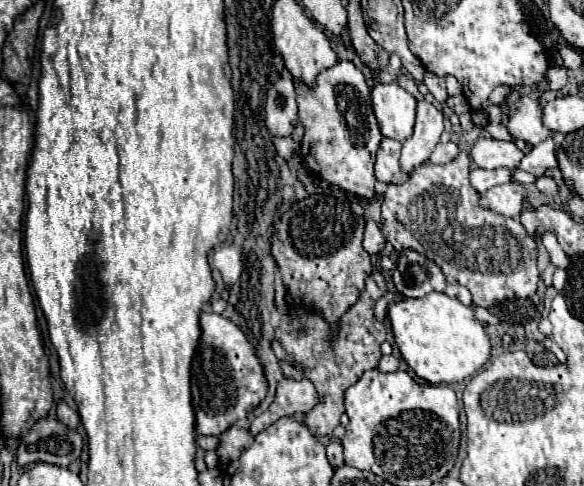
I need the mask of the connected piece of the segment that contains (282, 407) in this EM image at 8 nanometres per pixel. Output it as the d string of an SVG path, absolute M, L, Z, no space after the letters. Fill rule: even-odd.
M282 377L278 381L276 397L268 407L268 413L278 419L280 415L290 417L290 415L302 415L310 411L318 403L318 393L314 391L314 385L308 379L292 379L292 377Z

